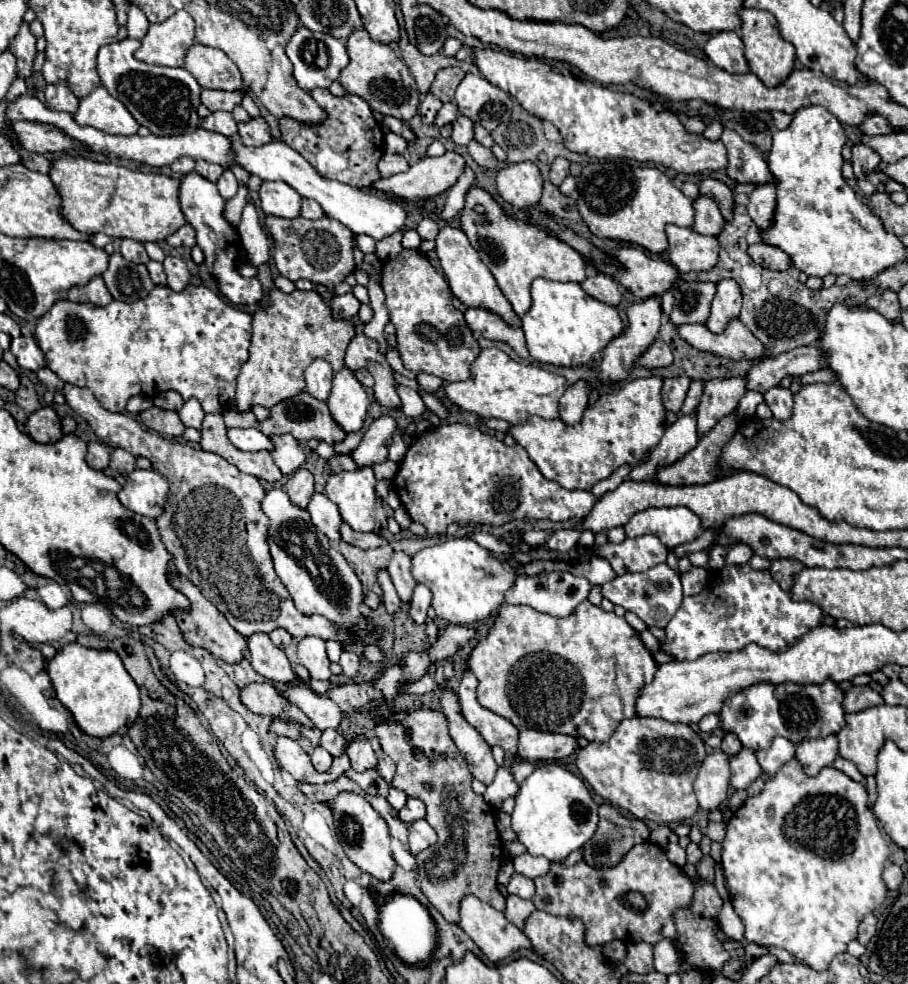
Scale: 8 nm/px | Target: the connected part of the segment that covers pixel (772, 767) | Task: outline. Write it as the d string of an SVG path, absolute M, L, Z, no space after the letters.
M775 736L767 750L759 750L757 758L767 774L775 774L783 764L787 764L795 756L795 744L783 736Z

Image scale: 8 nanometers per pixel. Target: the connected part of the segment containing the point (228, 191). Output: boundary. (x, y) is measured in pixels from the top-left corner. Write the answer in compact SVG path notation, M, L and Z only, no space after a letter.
M227 168L227 170L221 174L221 178L217 180L219 194L221 194L225 200L229 200L229 198L233 198L233 196L235 196L237 186L239 186L239 182L237 182L237 178L233 176L233 172L231 172L229 168Z

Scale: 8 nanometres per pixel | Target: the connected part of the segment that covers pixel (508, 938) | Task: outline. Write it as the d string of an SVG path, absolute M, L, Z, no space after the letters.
M465 896L461 900L461 908L459 908L459 926L465 930L465 934L483 950L483 954L491 960L491 962L499 962L503 958L507 958L511 952L519 950L519 948L531 948L531 940L519 930L515 928L505 916L503 912L495 910L491 904L481 902L477 896Z

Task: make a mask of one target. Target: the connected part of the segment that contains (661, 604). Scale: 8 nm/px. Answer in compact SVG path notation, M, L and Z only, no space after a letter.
M657 564L651 570L637 572L637 574L623 574L615 580L603 584L603 596L609 598L613 604L623 606L625 610L637 614L649 628L665 628L667 622L673 618L675 610L683 600L679 574L675 574L667 564Z

